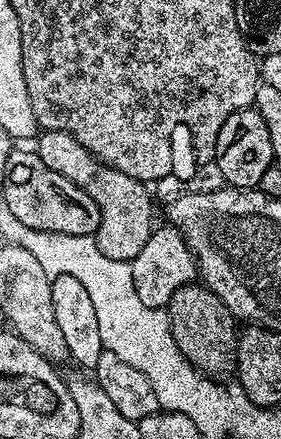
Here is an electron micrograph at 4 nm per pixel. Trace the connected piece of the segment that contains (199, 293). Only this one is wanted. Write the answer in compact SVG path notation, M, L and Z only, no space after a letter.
M190 284L179 288L175 292L175 296L171 296L167 313L169 327L175 336L175 344L195 369L206 376L225 376L221 374L232 375L234 373L237 365L239 326L233 317L233 313L227 308L227 304L223 304L223 300L219 300L219 296L215 296L215 292L211 292L209 287L204 284Z

